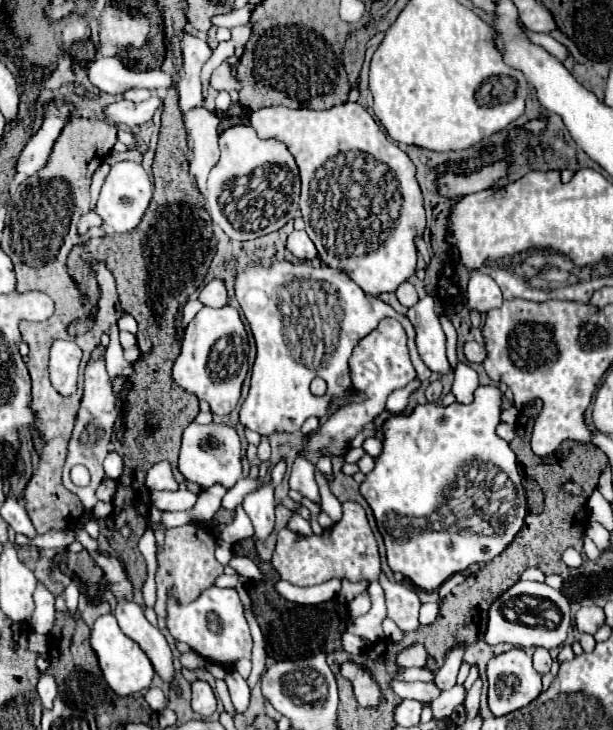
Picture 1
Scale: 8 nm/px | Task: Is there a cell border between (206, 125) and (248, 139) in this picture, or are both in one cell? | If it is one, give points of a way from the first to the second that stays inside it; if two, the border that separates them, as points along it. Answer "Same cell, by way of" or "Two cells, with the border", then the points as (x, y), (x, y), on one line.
Two cells, with the border (205, 195), (206, 180), (208, 174), (211, 172), (211, 169), (217, 164), (217, 161), (219, 161), (220, 159), (218, 138), (221, 129)

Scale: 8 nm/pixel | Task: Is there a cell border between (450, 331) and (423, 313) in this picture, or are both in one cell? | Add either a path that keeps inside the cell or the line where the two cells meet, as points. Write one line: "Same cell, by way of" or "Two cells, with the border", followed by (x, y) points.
Two cells, with the border (438, 314), (440, 325), (446, 335), (446, 355), (452, 369), (454, 370)

